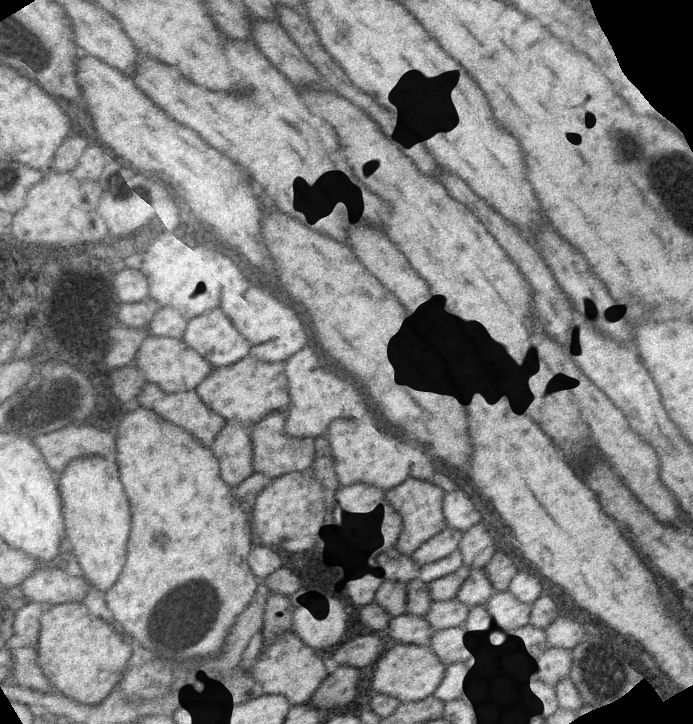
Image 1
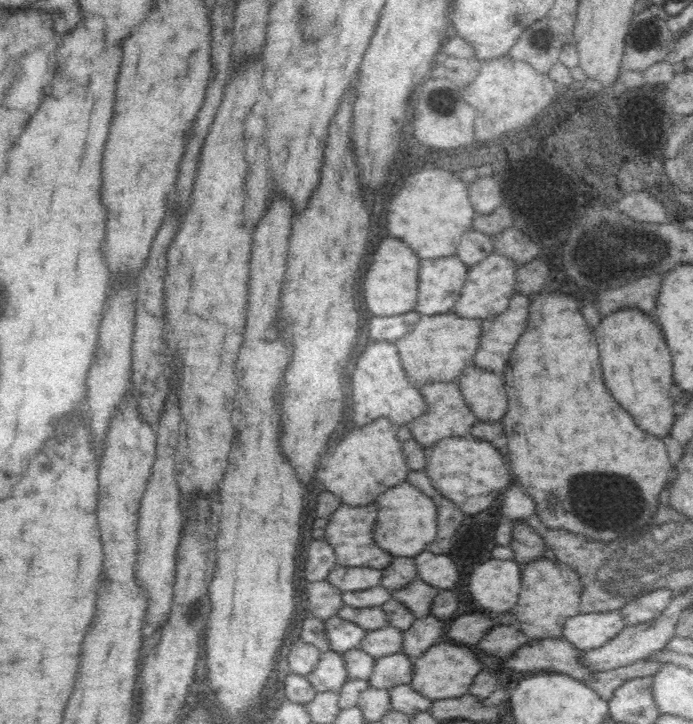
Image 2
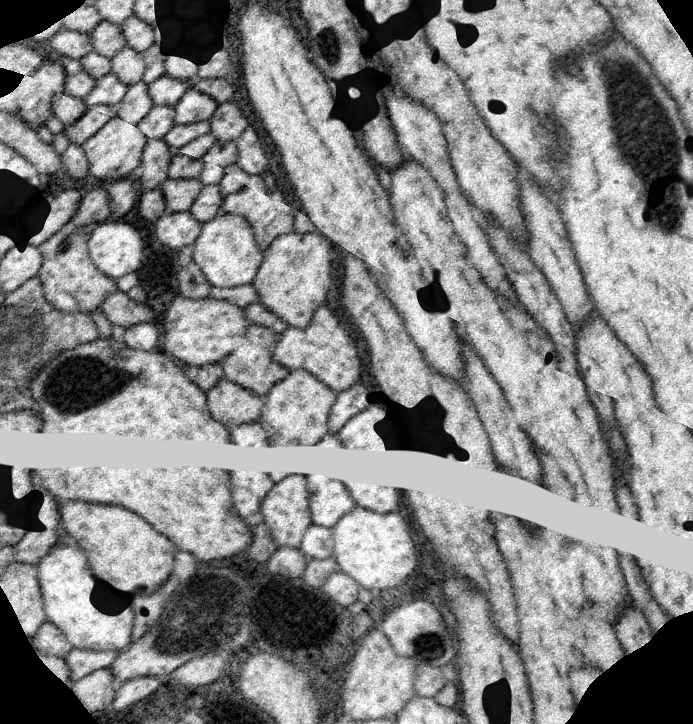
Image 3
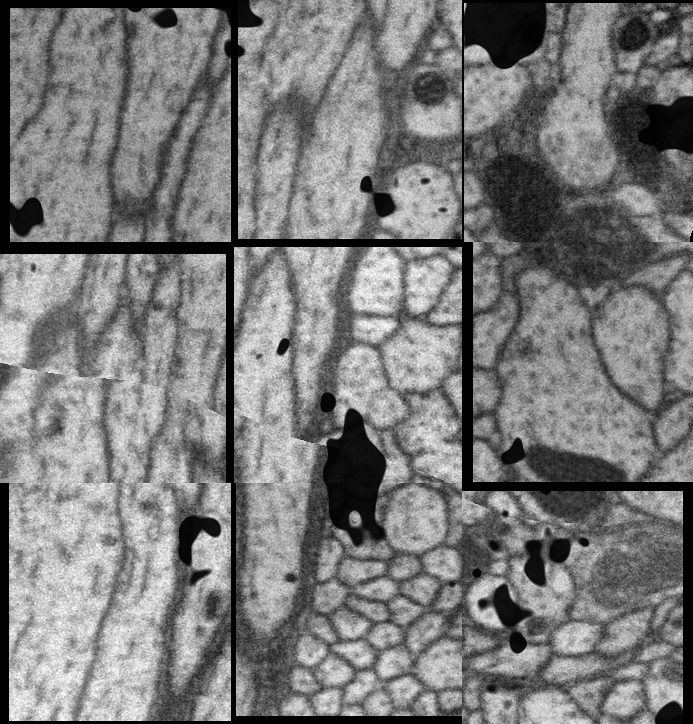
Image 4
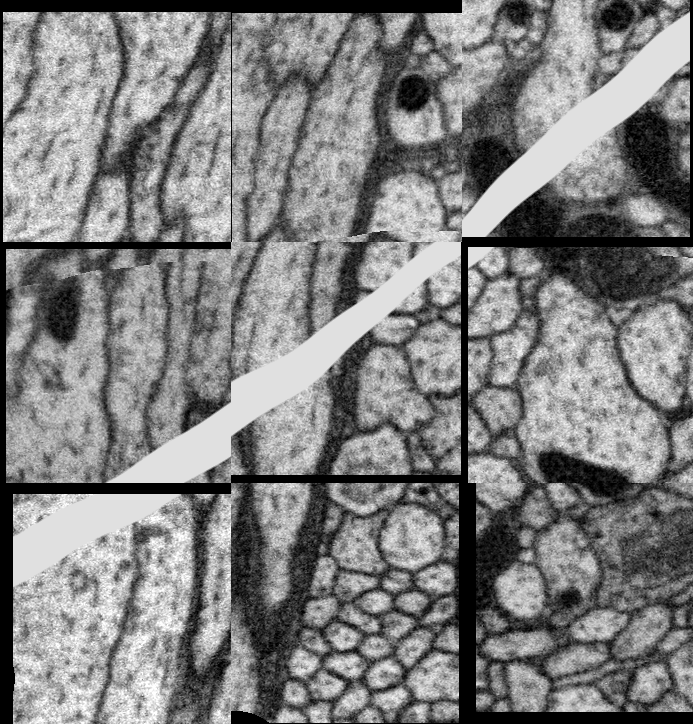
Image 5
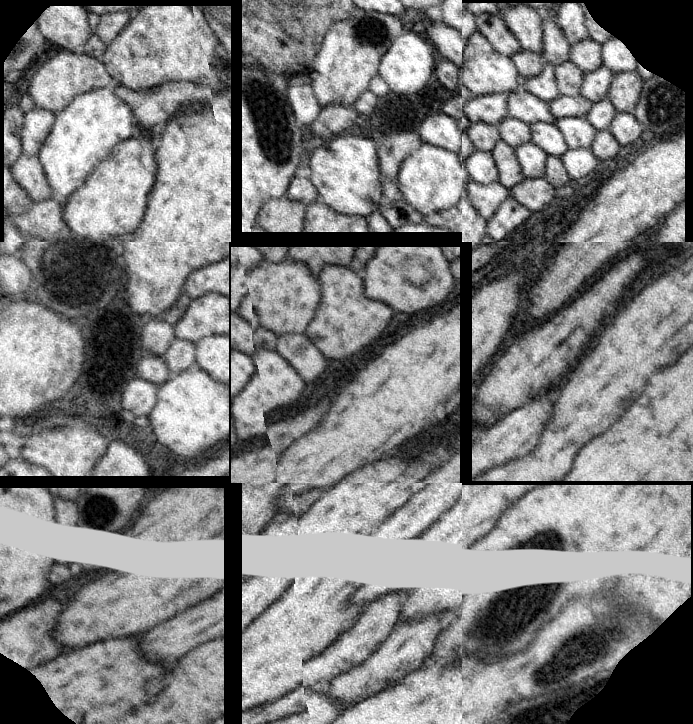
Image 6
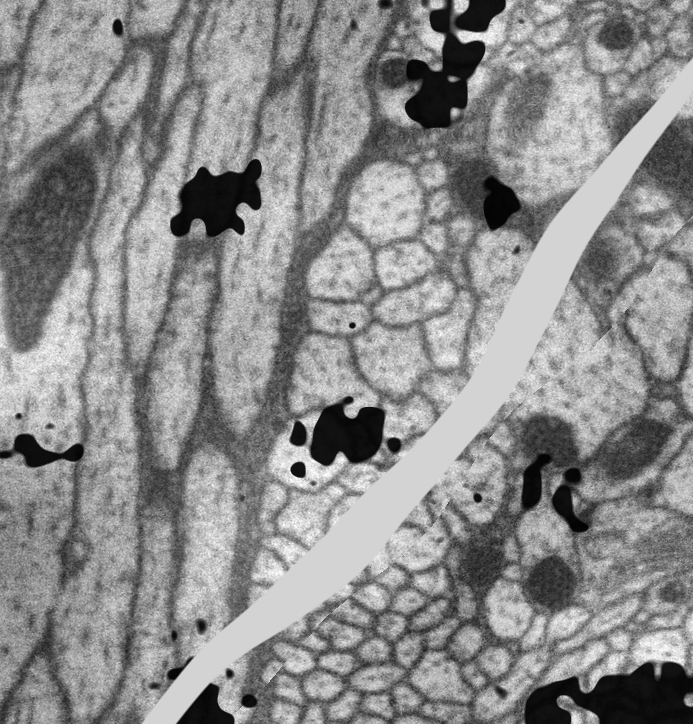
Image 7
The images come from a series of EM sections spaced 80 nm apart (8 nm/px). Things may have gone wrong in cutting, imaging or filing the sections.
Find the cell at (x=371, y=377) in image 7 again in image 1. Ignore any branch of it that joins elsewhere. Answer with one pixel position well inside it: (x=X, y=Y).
(x=244, y=392)

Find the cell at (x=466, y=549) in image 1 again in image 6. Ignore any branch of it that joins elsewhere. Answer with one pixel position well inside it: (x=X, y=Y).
(x=535, y=194)

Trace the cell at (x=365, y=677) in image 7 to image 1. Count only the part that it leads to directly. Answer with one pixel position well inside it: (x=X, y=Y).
(x=450, y=646)

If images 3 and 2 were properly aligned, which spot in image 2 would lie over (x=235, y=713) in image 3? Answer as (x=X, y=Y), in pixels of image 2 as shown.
(x=640, y=147)

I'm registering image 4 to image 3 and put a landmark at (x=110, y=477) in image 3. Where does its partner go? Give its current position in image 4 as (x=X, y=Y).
(x=603, y=417)

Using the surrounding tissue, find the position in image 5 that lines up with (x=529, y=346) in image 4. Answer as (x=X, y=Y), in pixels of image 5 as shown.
(x=553, y=365)

